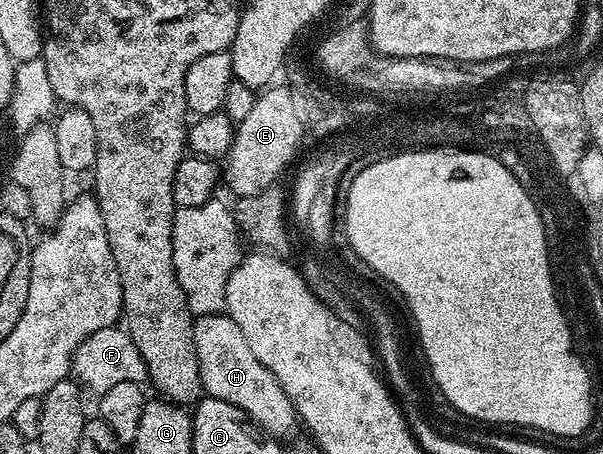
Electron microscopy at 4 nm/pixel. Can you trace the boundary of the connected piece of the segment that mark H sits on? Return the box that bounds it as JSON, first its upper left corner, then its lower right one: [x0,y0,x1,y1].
[192,313,298,438]

